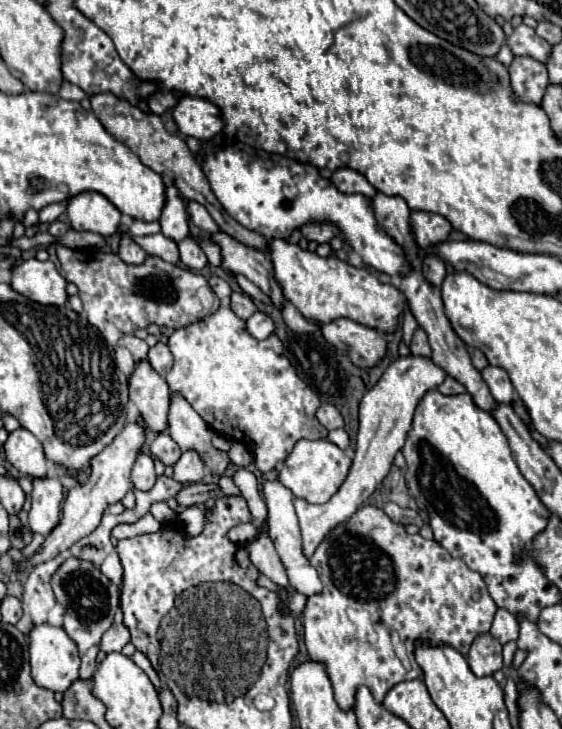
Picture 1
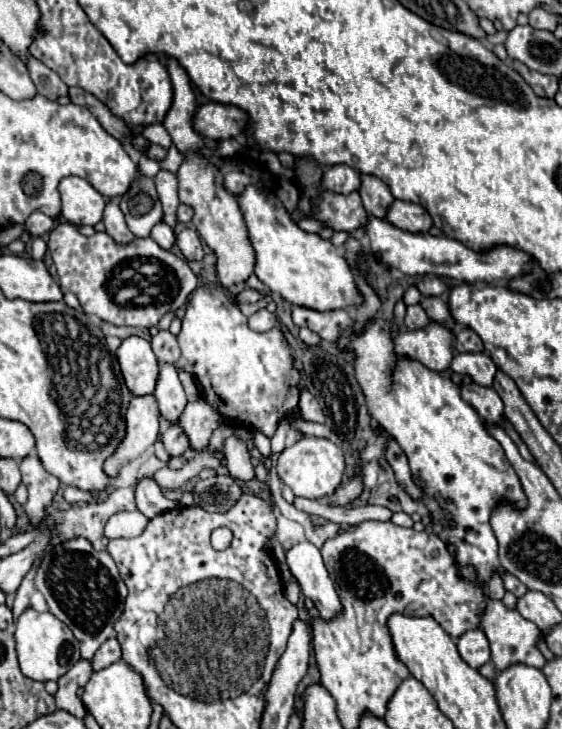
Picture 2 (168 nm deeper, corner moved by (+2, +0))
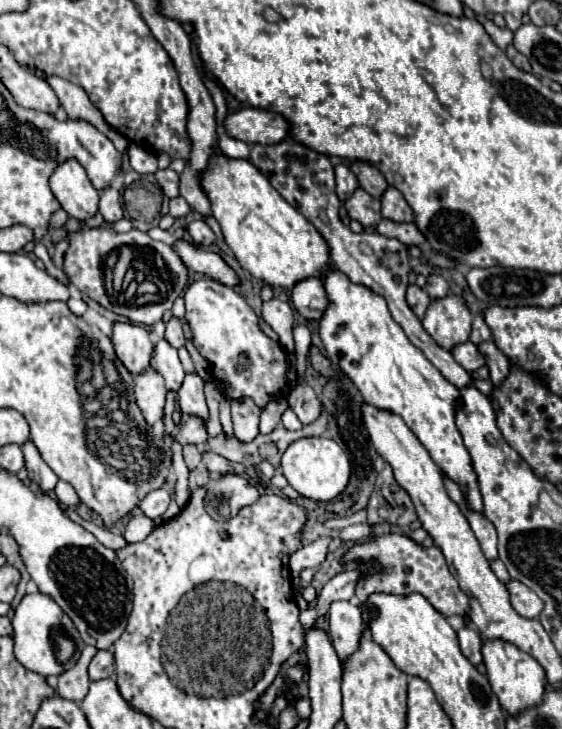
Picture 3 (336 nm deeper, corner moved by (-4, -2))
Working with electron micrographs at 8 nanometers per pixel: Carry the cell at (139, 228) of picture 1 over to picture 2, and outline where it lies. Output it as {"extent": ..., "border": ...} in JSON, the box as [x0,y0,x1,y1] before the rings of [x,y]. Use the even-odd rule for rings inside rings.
{"extent":[120,176,162,236],"border":[[[138,176],[128,192],[122,196],[120,208],[126,216],[126,224],[134,236],[148,236],[150,230],[162,220],[162,204],[158,200],[154,180]]]}

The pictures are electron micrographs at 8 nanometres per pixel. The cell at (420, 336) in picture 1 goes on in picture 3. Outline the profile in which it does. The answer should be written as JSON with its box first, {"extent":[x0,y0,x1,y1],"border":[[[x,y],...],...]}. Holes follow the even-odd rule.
{"extent":[406,286,430,320],"border":[[[408,286],[408,290],[406,290],[406,302],[412,308],[412,312],[422,320],[424,312],[428,310],[430,296],[422,288],[418,288],[418,286]]]}

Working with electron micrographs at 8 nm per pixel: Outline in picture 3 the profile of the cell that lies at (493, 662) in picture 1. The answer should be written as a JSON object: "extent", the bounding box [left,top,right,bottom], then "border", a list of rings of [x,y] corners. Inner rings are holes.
{"extent":[458,626,482,666],"border":[[[464,626],[460,632],[458,632],[458,640],[460,640],[460,650],[462,650],[462,654],[474,664],[474,666],[478,666],[480,662],[482,662],[482,652],[480,652],[480,648],[482,648],[482,638],[480,638],[480,634],[478,634],[478,630],[476,628],[472,628],[472,626]]]}

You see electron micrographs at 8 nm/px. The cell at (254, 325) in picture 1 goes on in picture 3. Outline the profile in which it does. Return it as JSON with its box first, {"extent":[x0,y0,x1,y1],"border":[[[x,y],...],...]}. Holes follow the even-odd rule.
{"extent":[262,298,294,354],"border":[[[272,298],[270,302],[262,304],[262,320],[272,326],[272,330],[280,336],[280,344],[288,354],[294,354],[294,338],[292,338],[292,328],[294,328],[294,310],[288,302],[282,302],[278,298]]]}

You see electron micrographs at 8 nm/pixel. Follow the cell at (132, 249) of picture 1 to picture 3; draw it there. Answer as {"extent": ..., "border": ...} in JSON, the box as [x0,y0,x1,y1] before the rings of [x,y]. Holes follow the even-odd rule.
{"extent":[100,186,124,222],"border":[[[110,186],[100,192],[100,214],[104,216],[106,222],[118,222],[124,218],[122,202],[120,202],[120,192]]]}

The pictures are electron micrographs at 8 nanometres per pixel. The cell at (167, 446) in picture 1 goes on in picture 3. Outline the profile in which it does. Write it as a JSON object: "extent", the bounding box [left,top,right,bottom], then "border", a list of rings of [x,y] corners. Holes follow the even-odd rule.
{"extent":[176,416,208,446],"border":[[[194,416],[186,418],[186,422],[176,432],[176,442],[180,442],[182,446],[188,446],[188,444],[202,446],[206,440],[208,440],[206,426],[200,418],[194,418]]]}

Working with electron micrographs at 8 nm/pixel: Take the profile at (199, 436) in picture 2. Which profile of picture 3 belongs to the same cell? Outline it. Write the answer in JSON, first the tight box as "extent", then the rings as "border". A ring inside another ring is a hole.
{"extent":[178,374,210,422],"border":[[[186,374],[184,384],[178,392],[180,412],[186,416],[196,416],[202,422],[210,420],[210,412],[204,398],[204,380],[198,374]]]}

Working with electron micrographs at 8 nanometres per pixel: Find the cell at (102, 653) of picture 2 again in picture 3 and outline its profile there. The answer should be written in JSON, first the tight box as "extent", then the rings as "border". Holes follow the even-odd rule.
{"extent":[88,650,114,680],"border":[[[98,650],[98,654],[92,658],[90,668],[88,668],[90,680],[106,678],[106,676],[110,676],[112,672],[114,672],[114,656],[112,656],[112,652],[108,652],[108,650]]]}

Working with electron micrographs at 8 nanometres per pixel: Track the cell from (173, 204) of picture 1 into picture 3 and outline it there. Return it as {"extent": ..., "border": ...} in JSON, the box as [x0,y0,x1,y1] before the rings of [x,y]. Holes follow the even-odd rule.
{"extent":[154,168,178,198],"border":[[[172,168],[158,170],[154,176],[156,176],[160,188],[164,190],[164,194],[166,194],[168,198],[176,198],[176,196],[178,196],[178,174],[176,174]]]}

